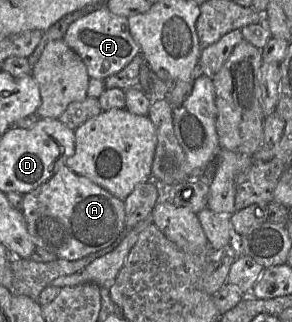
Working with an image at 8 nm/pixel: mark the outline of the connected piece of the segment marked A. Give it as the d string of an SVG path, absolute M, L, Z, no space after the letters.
M66 164L40 186L24 194L22 213L35 246L66 260L79 260L111 245L126 226L124 201L87 177L75 173Z

